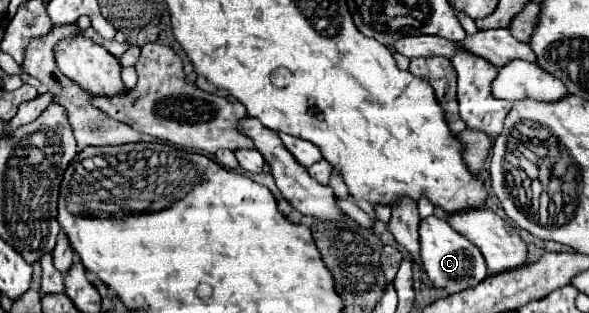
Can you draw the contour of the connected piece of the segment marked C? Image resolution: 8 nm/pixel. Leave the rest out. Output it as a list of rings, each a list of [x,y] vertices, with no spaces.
[[[428,216],[420,222],[420,246],[422,246],[422,264],[428,274],[430,284],[444,294],[456,294],[468,290],[488,278],[488,266],[482,252],[460,232],[456,232],[444,218]]]

